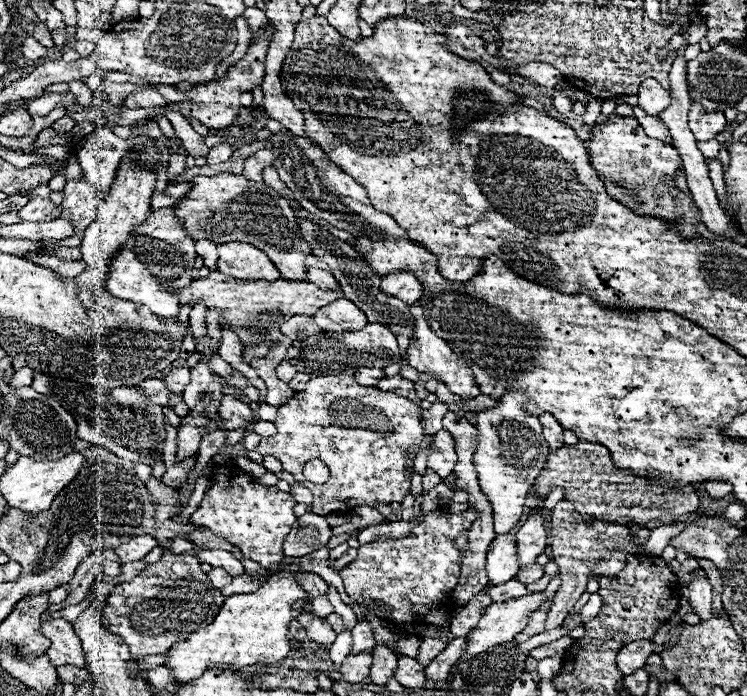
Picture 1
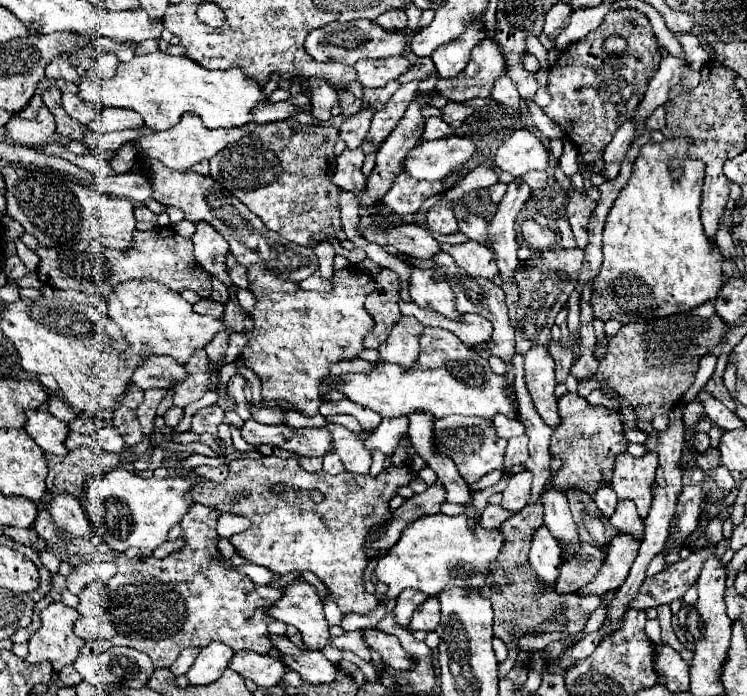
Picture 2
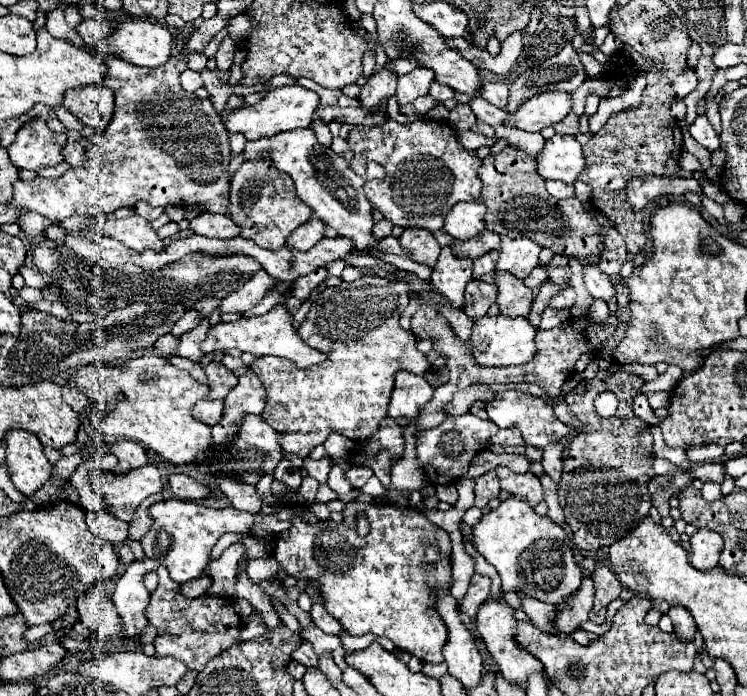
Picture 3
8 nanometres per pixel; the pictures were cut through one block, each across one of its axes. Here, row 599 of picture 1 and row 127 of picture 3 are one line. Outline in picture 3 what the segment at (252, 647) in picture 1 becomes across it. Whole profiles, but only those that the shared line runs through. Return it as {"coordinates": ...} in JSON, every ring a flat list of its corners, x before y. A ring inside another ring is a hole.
{"coordinates":[[300,84,280,86,280,88,274,88,272,92,268,92,266,98,262,98,254,106,242,106,242,108,232,110,226,116,226,130,242,132,248,140,258,140,262,136,276,136,278,132,308,128,312,122,312,114,318,106,320,106,320,98,316,92,312,92]]}

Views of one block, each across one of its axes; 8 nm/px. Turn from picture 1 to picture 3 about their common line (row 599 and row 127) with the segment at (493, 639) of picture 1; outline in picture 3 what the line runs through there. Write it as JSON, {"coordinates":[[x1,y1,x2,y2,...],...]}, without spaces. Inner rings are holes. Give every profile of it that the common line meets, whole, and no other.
{"coordinates":[[548,90,526,100,518,112,508,118,508,124,522,130,540,132,546,126,554,126,572,112,572,94,562,90]]}

